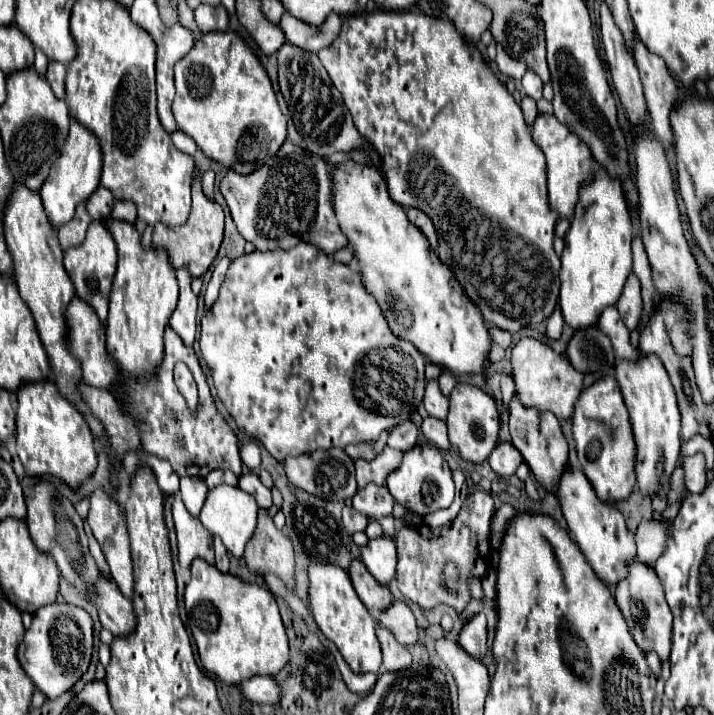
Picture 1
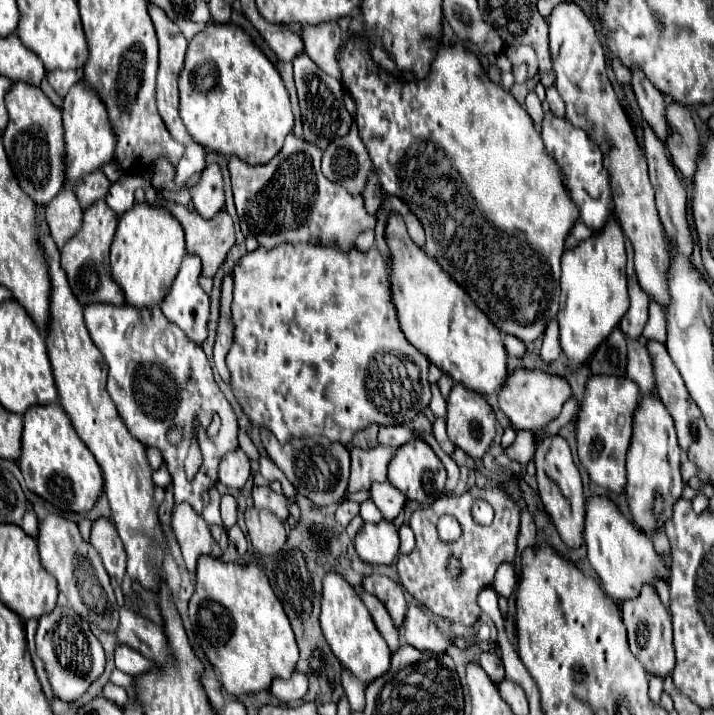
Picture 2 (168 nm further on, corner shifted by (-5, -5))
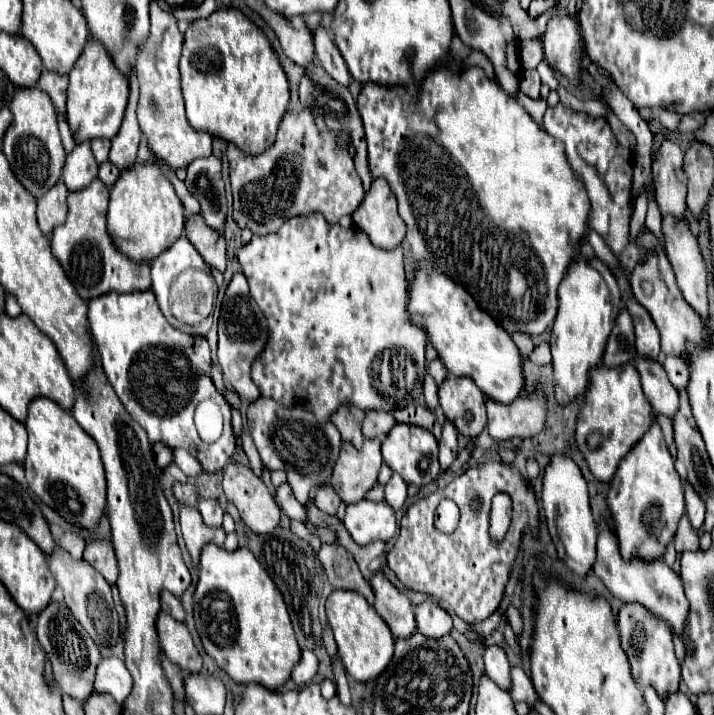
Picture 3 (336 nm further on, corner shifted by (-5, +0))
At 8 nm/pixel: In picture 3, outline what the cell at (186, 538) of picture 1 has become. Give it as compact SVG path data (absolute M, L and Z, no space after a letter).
M192 506L180 508L180 526L182 526L182 536L184 536L184 542L186 542L186 548L192 556L194 566L198 566L200 550L204 544L212 542L219 547L224 545L226 538L224 529L222 527L210 528L208 524L204 524L202 514Z

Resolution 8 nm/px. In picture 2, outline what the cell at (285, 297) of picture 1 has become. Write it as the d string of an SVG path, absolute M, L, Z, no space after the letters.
M280 243L274 249L266 251L264 247L258 247L252 253L246 253L240 263L234 267L234 303L232 303L232 317L236 323L236 339L234 345L226 357L228 369L232 373L232 391L242 405L244 413L250 417L250 421L256 427L268 427L280 443L288 443L290 437L300 435L322 435L330 441L340 441L342 445L350 443L354 433L360 429L366 429L368 425L410 425L412 419L424 411L430 403L430 383L428 383L428 357L422 355L414 345L408 343L404 337L396 309L392 303L392 291L390 291L390 273L386 259L378 253L376 247L370 247L368 251L358 251L358 247L352 247L348 253L340 251L334 243Z

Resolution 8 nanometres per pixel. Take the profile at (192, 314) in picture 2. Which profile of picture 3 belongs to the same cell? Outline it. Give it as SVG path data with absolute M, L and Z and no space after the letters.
M182 236L178 242L172 244L172 248L164 250L162 256L158 256L154 260L154 268L152 268L152 290L156 294L156 300L160 304L160 310L162 314L168 318L168 322L174 326L174 328L180 328L184 332L190 332L194 334L196 326L186 326L182 324L180 320L174 318L174 314L170 312L170 286L174 282L174 278L188 270L188 268L194 268L194 270L202 270L202 272L208 272L208 266L206 262L202 260L202 256L196 252L196 248L190 244L190 240L186 236Z

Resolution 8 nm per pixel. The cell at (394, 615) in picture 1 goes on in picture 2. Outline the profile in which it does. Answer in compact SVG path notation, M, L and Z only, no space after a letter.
M410 605L406 621L402 627L402 641L414 645L416 649L426 649L432 653L444 653L452 643L450 637L436 627L434 621L418 607Z

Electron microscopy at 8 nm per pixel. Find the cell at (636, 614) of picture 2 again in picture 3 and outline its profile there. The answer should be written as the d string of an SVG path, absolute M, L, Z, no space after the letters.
M622 604L618 612L618 628L622 636L622 648L632 664L636 682L640 686L654 686L662 698L668 692L676 692L680 682L680 664L674 652L670 626L664 620L658 620L652 612L646 612L646 608L640 604Z

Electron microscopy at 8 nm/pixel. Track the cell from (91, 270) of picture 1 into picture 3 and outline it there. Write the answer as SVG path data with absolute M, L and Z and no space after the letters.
M96 178L88 188L68 194L68 218L62 226L54 228L52 234L52 254L64 268L68 280L76 288L82 300L102 296L106 292L140 292L150 288L150 266L134 264L122 256L108 232L106 232L106 206L110 200L110 190Z

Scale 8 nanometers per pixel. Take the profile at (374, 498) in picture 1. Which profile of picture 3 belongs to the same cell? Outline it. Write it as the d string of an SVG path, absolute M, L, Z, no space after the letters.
M392 474L390 482L384 486L386 504L390 504L394 510L400 510L406 500L406 488L408 488L408 484L398 474Z

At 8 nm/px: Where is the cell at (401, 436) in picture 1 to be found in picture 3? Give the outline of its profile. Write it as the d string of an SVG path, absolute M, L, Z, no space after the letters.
M366 412L366 418L362 422L362 432L366 438L380 438L384 440L390 432L390 428L394 428L396 420L392 414L386 412Z

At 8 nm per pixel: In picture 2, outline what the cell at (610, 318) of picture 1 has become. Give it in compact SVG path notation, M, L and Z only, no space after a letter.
M628 339L628 371L626 373L634 383L638 383L642 395L654 395L656 393L652 357L642 343L630 341L630 339Z

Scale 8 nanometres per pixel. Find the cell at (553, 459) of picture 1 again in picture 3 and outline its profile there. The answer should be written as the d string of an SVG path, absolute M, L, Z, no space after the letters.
M554 454L548 462L544 470L542 504L546 512L546 524L556 544L558 556L568 564L572 572L586 574L596 560L596 522L588 504L586 480L568 454Z

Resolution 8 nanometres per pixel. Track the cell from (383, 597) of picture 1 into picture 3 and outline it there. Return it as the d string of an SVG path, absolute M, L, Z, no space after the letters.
M374 572L370 584L374 588L374 594L378 596L374 608L384 618L394 638L408 638L416 630L414 608L408 598L404 594L400 596L400 590L396 590L396 586L384 572Z

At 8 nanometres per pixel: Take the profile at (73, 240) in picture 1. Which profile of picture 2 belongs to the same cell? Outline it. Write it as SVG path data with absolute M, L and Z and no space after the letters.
M64 187L46 209L46 223L50 237L54 239L56 247L60 249L80 227L82 227L82 207L78 205L78 199L72 189Z

